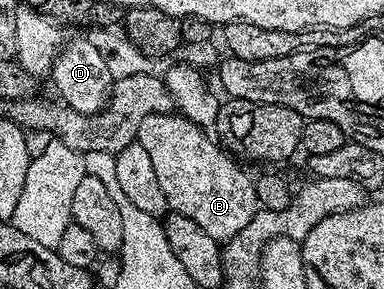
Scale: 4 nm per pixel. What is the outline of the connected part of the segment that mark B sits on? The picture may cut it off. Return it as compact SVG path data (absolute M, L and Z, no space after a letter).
M179 112L151 114L138 124L136 141L146 148L154 164L158 188L162 188L171 213L194 220L202 232L221 244L250 224L258 209L253 175L248 175L205 127L196 126Z

